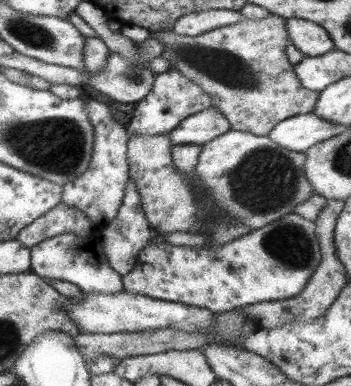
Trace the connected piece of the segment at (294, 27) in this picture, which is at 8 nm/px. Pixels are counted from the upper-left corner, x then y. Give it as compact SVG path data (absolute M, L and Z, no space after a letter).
M287 19L286 32L292 46L304 57L322 56L335 50L329 34L307 20Z

